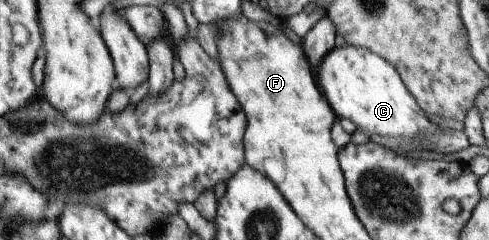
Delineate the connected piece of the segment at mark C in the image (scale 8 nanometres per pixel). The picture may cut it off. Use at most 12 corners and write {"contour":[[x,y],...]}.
{"contour":[[335,47],[315,79],[336,118],[406,149],[470,145],[429,121],[391,63]]}

